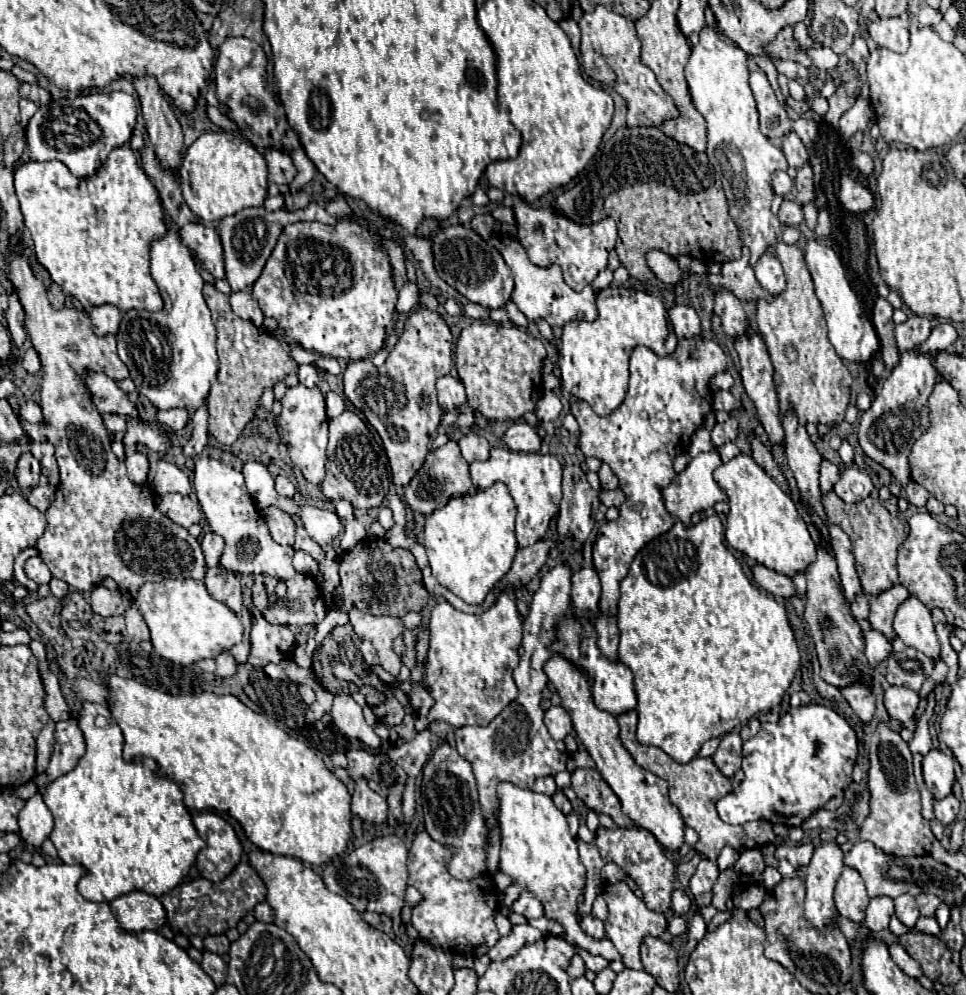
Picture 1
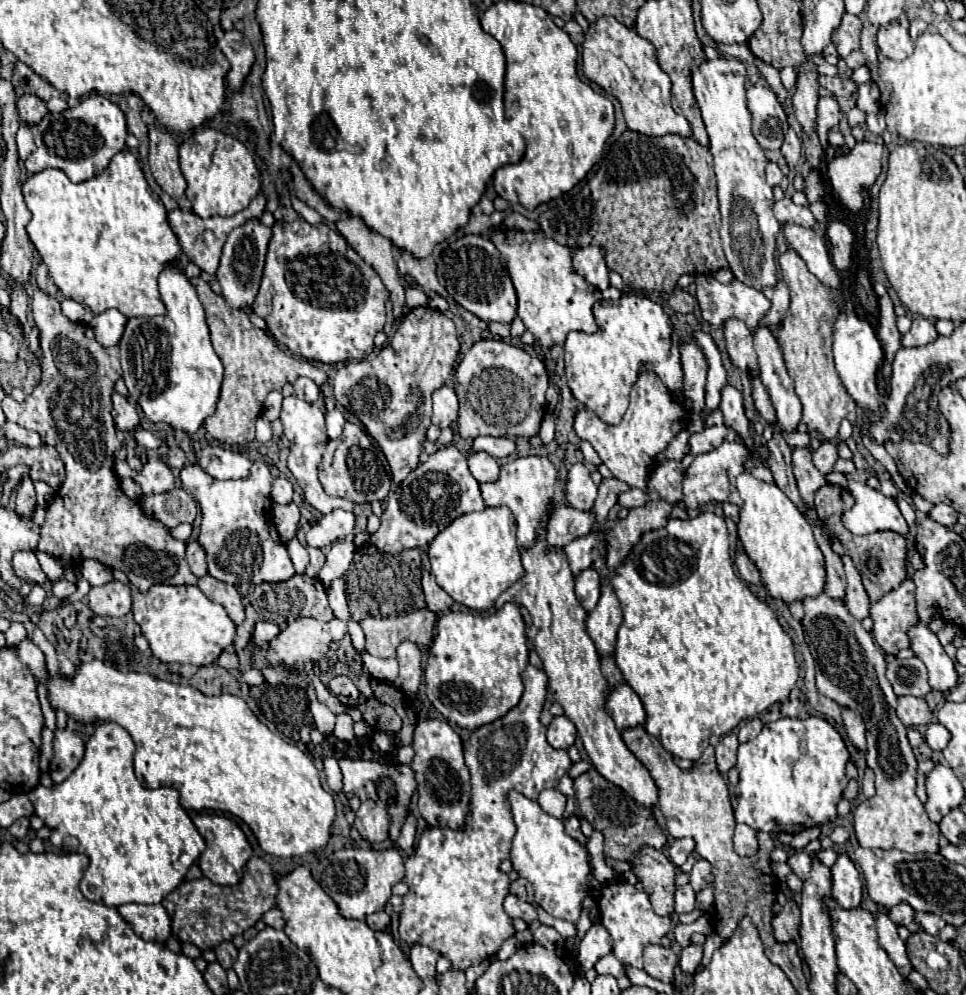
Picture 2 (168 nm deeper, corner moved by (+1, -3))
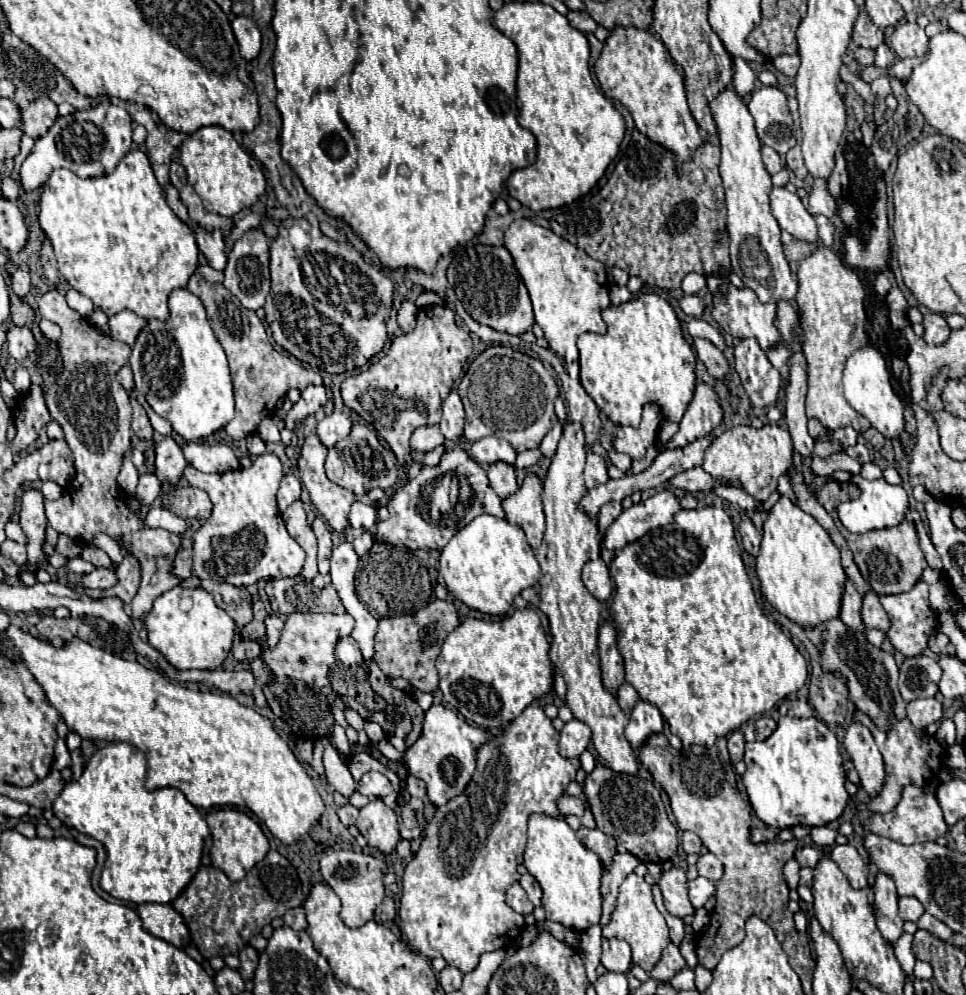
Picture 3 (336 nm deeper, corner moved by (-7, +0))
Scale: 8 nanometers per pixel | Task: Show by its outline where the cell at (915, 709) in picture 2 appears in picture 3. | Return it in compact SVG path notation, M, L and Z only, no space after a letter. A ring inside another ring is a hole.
M924 698L924 700L912 700L906 706L906 714L910 722L916 728L926 728L932 722L940 722L942 718L942 704L936 698Z

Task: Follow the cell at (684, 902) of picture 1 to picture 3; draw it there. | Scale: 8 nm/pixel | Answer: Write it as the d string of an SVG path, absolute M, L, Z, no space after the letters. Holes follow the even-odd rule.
M702 876L688 882L688 886L690 886L690 902L694 908L702 908L706 904L706 900L714 894L714 882L710 882L708 878L702 878Z

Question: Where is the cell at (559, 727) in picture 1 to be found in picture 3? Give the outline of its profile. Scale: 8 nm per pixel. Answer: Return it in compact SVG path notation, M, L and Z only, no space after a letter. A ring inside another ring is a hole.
M570 720L560 732L560 754L564 758L578 758L590 742L590 728L580 720Z

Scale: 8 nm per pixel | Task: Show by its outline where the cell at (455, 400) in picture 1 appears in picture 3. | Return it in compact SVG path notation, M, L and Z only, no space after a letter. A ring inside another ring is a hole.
M452 390L450 396L444 400L442 412L444 414L440 422L440 432L446 440L458 440L464 430L464 408L456 390Z

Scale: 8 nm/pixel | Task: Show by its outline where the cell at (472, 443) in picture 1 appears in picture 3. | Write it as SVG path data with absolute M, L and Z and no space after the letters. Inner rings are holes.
M494 462L488 468L488 480L500 498L508 498L510 494L514 494L514 490L518 490L516 474L514 474L514 468L510 464Z

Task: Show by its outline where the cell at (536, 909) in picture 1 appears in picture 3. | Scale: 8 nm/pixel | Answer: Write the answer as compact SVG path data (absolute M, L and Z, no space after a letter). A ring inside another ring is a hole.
M514 882L514 884L506 890L506 904L508 904L514 912L518 912L518 914L530 914L530 912L534 910L534 906L530 904L530 900L526 898L524 888L522 888L518 882Z

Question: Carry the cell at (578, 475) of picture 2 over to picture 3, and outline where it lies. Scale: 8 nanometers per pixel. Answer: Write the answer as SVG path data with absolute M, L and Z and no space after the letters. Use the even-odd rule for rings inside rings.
M588 452L586 468L584 468L584 480L586 480L588 490L592 490L592 488L596 488L608 480L608 464L602 456Z

